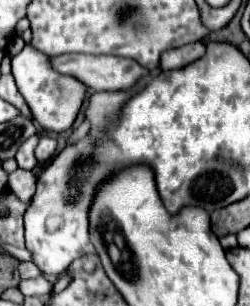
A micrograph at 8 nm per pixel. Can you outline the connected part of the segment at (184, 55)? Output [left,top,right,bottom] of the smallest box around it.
[160,42,206,70]

